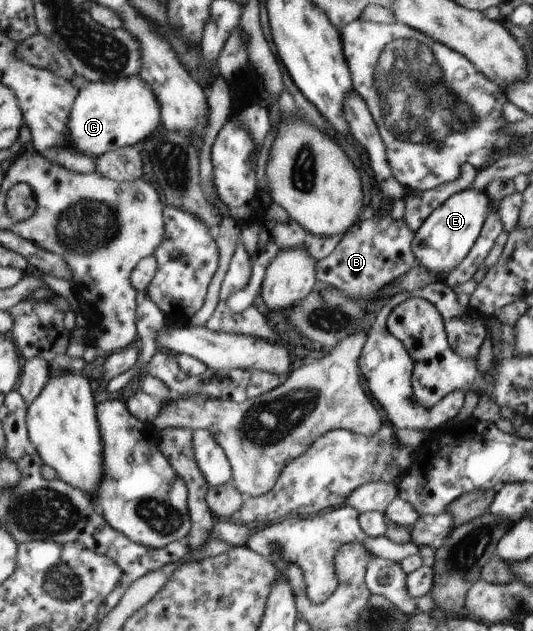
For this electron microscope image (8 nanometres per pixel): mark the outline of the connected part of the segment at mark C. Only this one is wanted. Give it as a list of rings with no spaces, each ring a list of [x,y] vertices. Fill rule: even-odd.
[[[140,75],[118,82],[88,82],[70,113],[69,143],[77,153],[98,158],[119,148],[142,145],[161,125],[161,105]]]

